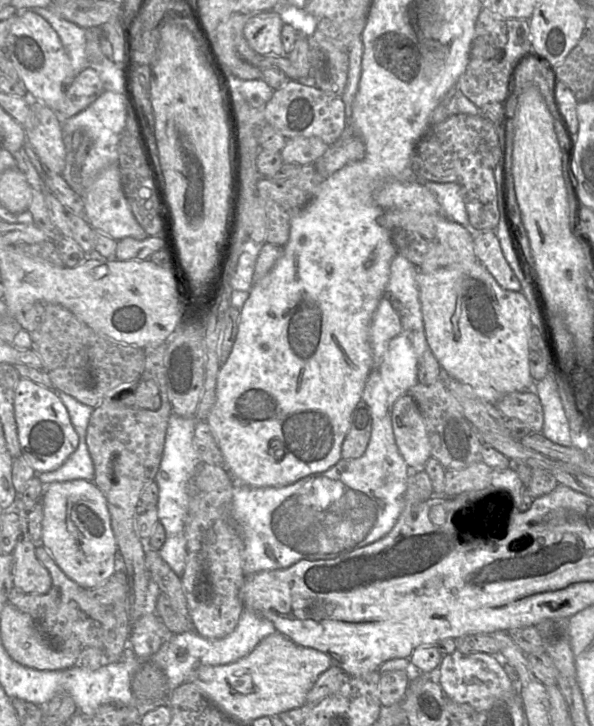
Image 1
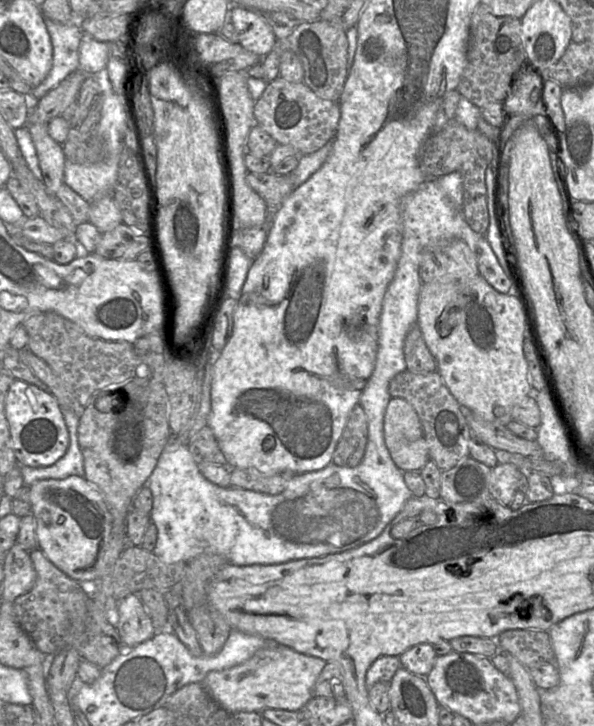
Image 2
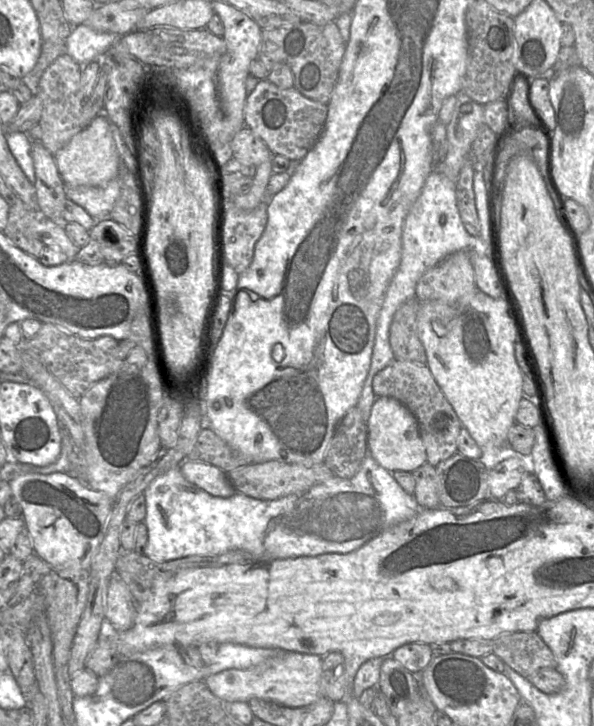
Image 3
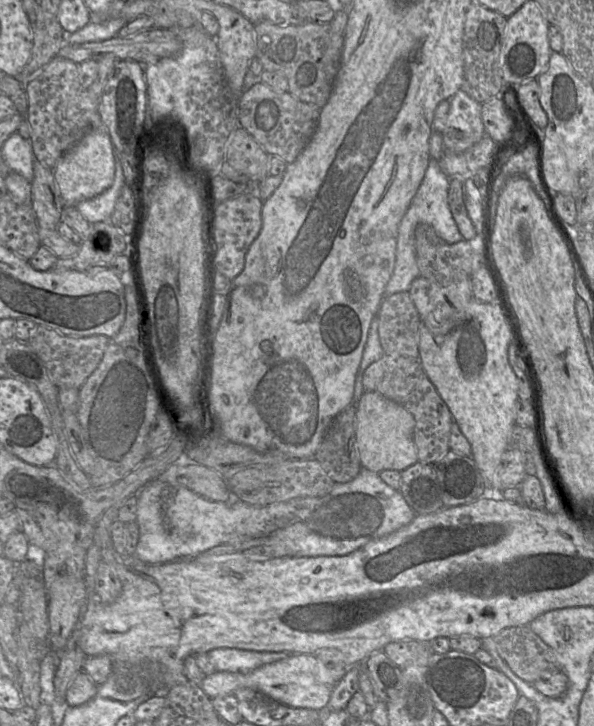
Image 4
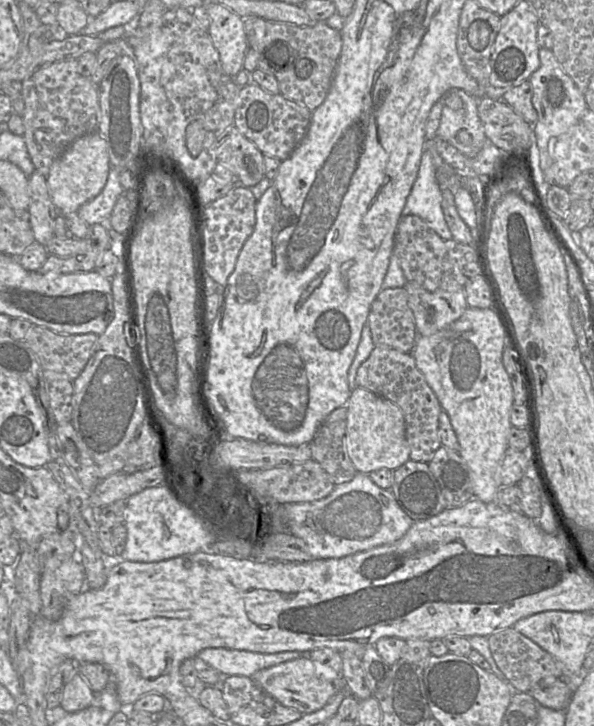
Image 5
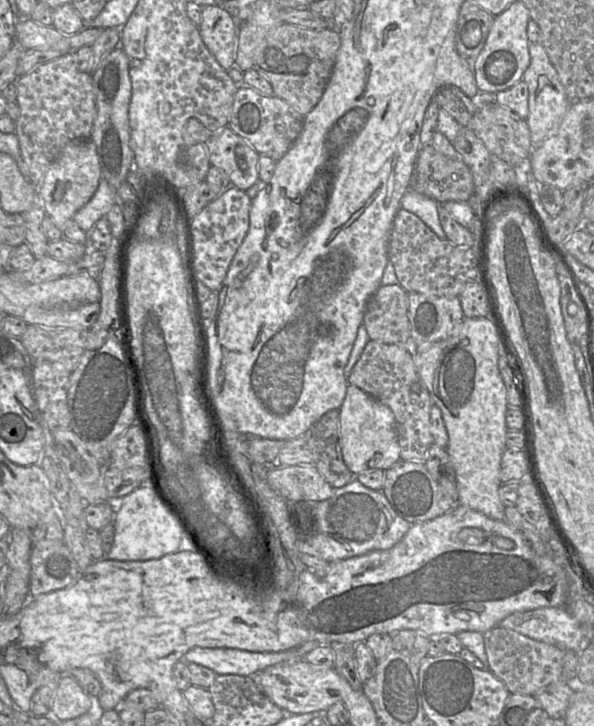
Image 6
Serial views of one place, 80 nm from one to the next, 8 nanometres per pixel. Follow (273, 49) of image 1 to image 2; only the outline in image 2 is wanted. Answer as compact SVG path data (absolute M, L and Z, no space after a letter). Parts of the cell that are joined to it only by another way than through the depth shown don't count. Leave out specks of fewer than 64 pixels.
M231 5L229 17L242 47L261 57L273 50L276 36L261 13L240 5Z

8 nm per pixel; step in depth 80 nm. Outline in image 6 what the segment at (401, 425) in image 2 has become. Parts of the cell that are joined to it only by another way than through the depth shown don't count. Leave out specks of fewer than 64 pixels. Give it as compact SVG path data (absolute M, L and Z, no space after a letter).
M349 385L338 411L341 453L354 476L367 470L387 470L401 460L395 417L386 405L358 387Z

